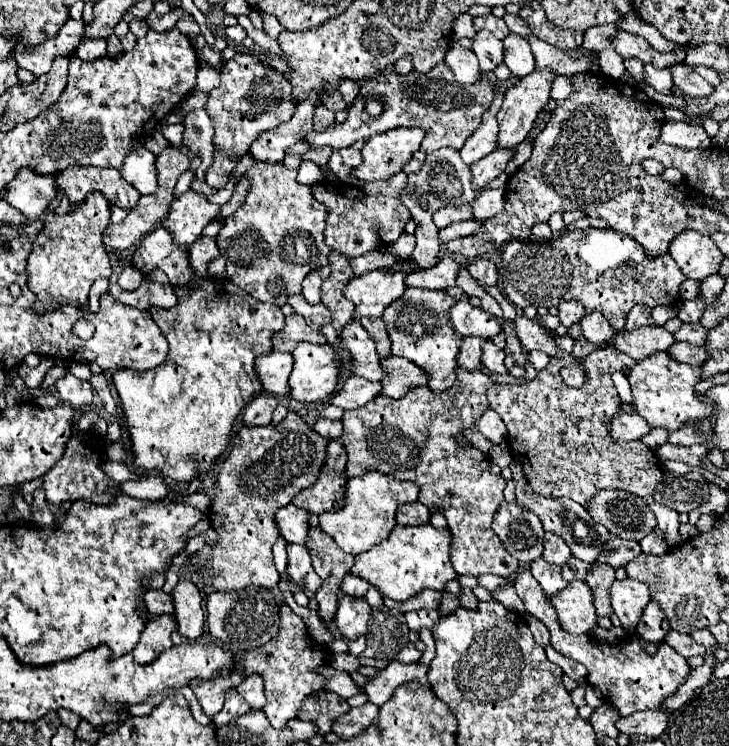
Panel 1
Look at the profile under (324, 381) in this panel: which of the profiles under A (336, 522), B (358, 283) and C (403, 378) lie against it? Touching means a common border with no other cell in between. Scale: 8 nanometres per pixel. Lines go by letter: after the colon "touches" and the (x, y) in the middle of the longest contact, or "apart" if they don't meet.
A: apart
B: apart
C: apart

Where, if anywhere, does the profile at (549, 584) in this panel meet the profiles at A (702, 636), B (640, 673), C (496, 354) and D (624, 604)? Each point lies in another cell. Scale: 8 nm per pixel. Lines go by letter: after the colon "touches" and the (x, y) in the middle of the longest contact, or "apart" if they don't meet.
A: apart
B: touches (537, 582)
C: apart
D: apart

